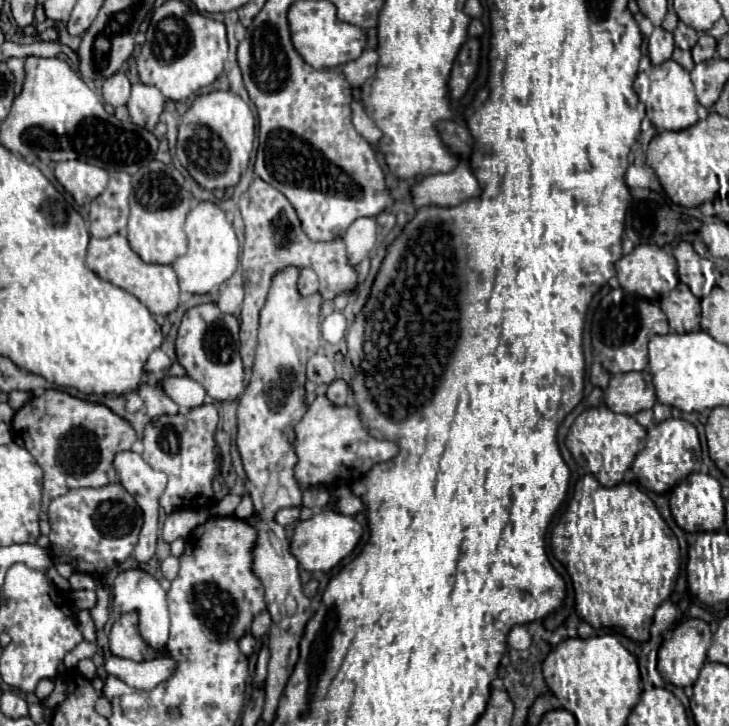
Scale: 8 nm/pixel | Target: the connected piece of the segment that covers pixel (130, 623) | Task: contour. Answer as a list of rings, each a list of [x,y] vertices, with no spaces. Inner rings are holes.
[[[136,612],[122,614],[110,632],[110,650],[114,656],[132,658],[132,660],[146,660],[160,656],[154,648],[146,646],[142,636],[138,634],[138,618]]]

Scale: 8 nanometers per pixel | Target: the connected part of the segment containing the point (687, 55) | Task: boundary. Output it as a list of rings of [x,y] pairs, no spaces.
[[[674,48],[672,60],[680,62],[680,66],[684,66],[684,70],[692,70],[692,66],[695,65],[694,60],[692,60],[690,50],[681,50],[680,48]]]

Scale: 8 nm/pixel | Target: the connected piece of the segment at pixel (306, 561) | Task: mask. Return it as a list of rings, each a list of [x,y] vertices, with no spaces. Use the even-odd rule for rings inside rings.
[[[322,510],[320,514],[312,516],[310,520],[300,520],[294,538],[292,538],[292,554],[300,562],[300,566],[309,572],[330,572],[342,558],[352,554],[356,544],[362,538],[362,526],[353,516],[344,516],[334,510]]]

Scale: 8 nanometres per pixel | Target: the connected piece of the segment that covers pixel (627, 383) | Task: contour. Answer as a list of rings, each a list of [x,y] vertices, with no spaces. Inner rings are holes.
[[[646,370],[614,374],[610,378],[610,386],[604,392],[604,402],[612,412],[630,416],[638,414],[640,410],[652,408],[656,394],[650,374]]]

